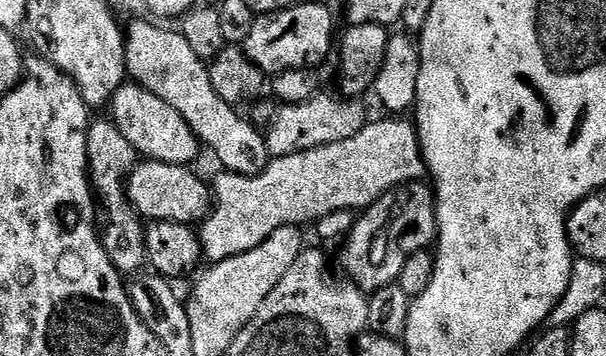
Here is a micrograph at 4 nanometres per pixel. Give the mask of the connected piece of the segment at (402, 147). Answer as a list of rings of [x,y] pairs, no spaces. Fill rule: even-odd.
[[[392,115],[385,118],[385,121],[369,120],[362,127],[362,131],[358,131],[358,135],[350,135],[350,139],[326,143],[322,147],[298,151],[294,155],[272,157],[265,170],[258,175],[218,172],[216,182],[213,180],[210,185],[214,198],[212,211],[198,229],[203,260],[215,263],[230,259],[234,255],[242,255],[246,251],[254,251],[258,243],[266,243],[266,239],[270,239],[270,235],[274,235],[274,231],[282,227],[304,227],[307,221],[315,223],[321,217],[330,215],[330,211],[363,211],[394,187],[421,180],[425,176],[426,166],[415,124],[411,120],[397,119]]]

